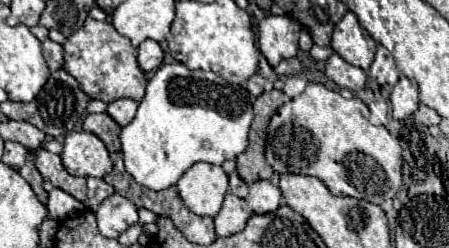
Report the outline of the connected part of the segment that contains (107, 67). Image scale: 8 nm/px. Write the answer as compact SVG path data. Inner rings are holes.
M86 19L82 29L72 33L64 43L64 65L90 99L100 99L112 103L116 99L128 97L136 103L142 101L146 91L146 75L138 65L138 51L130 45L128 37L122 37L108 21Z

